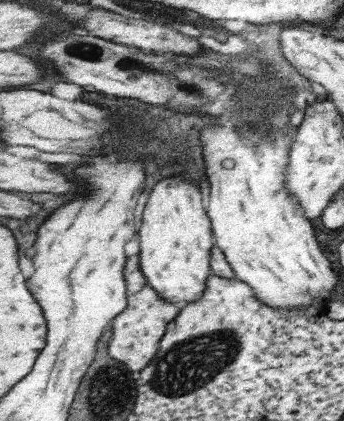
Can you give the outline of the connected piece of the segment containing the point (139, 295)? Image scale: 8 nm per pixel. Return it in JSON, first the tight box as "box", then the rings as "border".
{"box":[109,254,182,374],"border":[[[139,254],[130,256],[130,261],[126,265],[126,283],[128,283],[129,304],[125,311],[113,321],[114,335],[110,342],[109,354],[114,359],[126,363],[132,372],[138,374],[150,365],[154,357],[157,357],[162,338],[169,324],[180,315],[182,305],[170,303],[158,295],[158,291],[142,275]]]}

